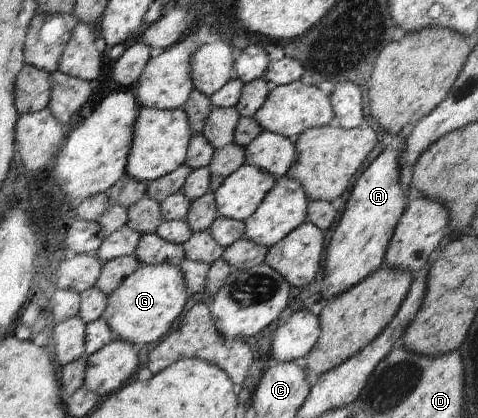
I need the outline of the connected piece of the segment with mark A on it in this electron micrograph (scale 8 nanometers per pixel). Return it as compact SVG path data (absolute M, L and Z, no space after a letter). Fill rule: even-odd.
M403 149L381 152L380 155L361 173L353 186L339 224L329 241L323 256L323 268L327 289L323 293L325 299L333 299L349 291L367 276L375 273L384 265L384 257L399 218L406 210L407 204L403 200L408 194L400 183L401 167L398 165L400 153Z

